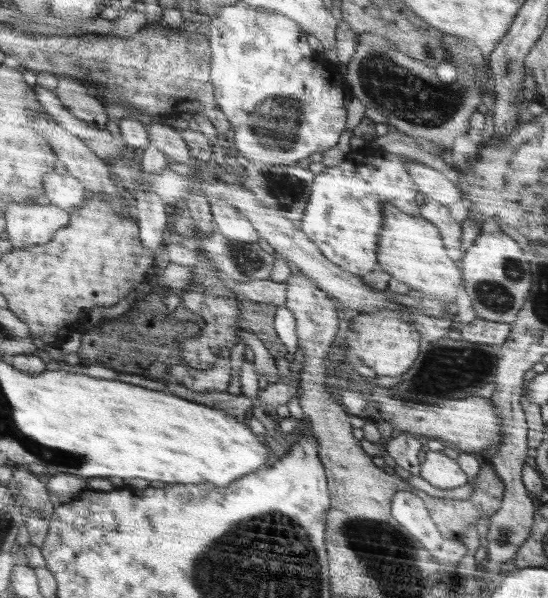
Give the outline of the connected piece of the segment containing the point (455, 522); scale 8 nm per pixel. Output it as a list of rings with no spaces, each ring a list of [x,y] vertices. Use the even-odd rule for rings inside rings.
[[[483,464],[475,478],[470,478],[470,484],[473,491],[468,499],[455,499],[451,496],[446,498],[432,497],[426,492],[419,490],[418,497],[425,503],[426,509],[430,513],[430,517],[436,523],[437,529],[440,530],[443,537],[447,539],[460,538],[465,531],[465,527],[476,526],[481,517],[490,518],[501,509],[505,496],[505,483],[497,476],[494,468]]]

